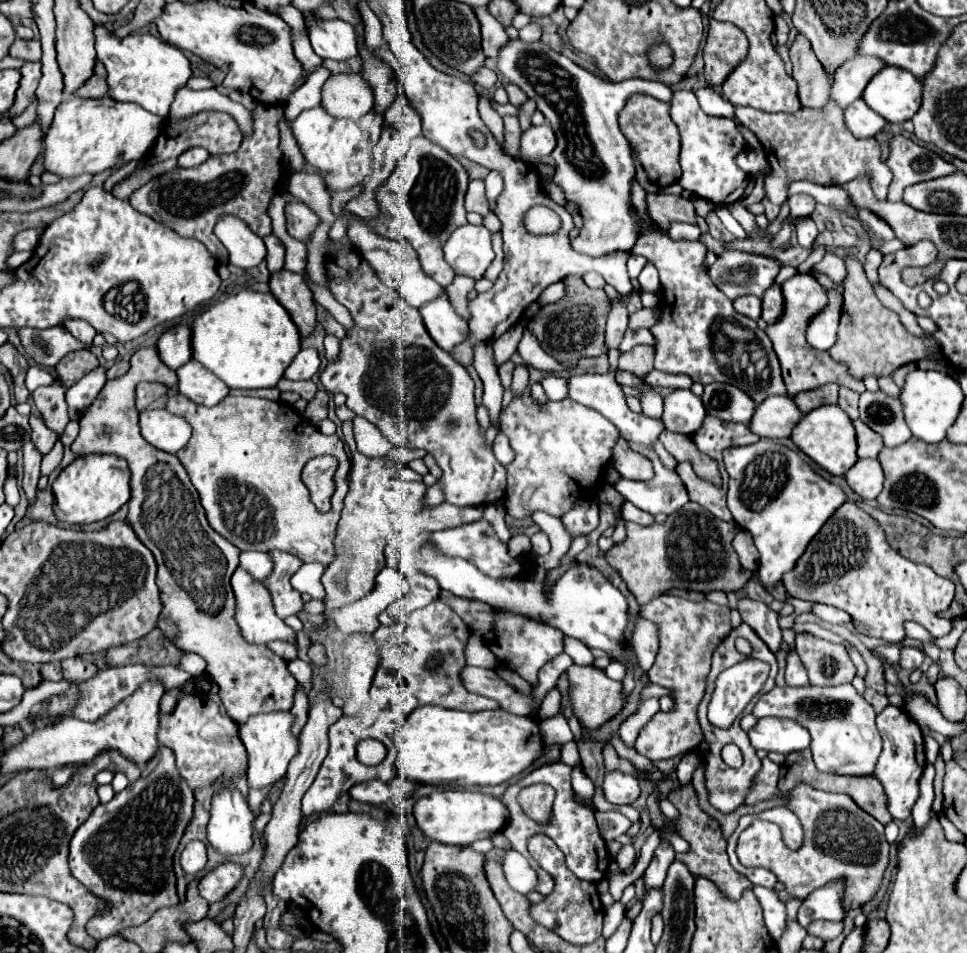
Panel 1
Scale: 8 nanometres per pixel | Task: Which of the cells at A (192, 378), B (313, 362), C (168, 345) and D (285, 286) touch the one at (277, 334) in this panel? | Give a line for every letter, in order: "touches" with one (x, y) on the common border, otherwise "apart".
A: touches (212, 372)
B: touches (291, 362)
C: touches (192, 342)
D: touches (288, 312)

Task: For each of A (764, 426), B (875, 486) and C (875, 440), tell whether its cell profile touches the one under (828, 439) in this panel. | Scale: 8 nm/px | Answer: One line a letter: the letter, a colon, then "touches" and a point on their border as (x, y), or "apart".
A: touches (797, 424)
B: touches (850, 467)
C: touches (856, 439)

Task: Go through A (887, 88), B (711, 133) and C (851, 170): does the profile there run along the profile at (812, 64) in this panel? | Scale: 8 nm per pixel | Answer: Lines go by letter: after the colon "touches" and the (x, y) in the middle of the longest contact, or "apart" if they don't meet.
A: apart
B: apart
C: touches (816, 108)

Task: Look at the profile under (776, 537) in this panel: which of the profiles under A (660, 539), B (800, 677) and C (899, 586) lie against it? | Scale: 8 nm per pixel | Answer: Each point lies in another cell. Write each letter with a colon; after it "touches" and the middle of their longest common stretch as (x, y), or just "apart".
A: touches (737, 523)
B: apart
C: touches (810, 541)

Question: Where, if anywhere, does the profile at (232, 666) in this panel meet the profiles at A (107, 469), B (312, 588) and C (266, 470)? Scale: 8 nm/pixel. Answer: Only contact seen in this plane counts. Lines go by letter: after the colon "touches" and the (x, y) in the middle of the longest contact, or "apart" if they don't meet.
A: touches (121, 457)
B: apart
C: touches (203, 507)

